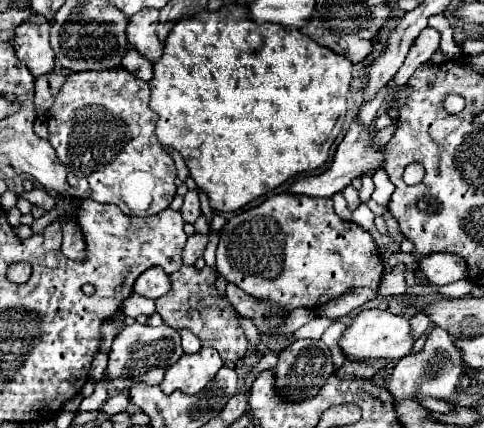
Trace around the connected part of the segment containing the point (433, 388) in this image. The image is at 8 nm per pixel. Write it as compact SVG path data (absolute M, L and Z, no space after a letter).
M433 328L425 340L423 352L415 354L413 358L401 358L389 376L373 376L373 378L377 380L377 384L381 388L387 388L395 400L405 400L405 398L417 400L421 396L449 400L457 390L457 380L459 380L461 372L463 372L461 354L457 354L457 348L453 348L449 334L441 328Z

